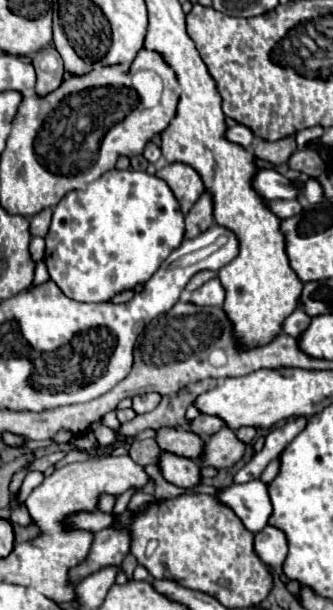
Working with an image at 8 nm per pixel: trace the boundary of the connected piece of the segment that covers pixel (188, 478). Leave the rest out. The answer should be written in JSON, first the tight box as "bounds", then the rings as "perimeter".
{"bounds":[161,451,203,489],"perimeter":[[[165,451],[161,453],[161,469],[163,477],[181,489],[195,489],[203,479],[201,465],[197,461],[169,455]]]}

